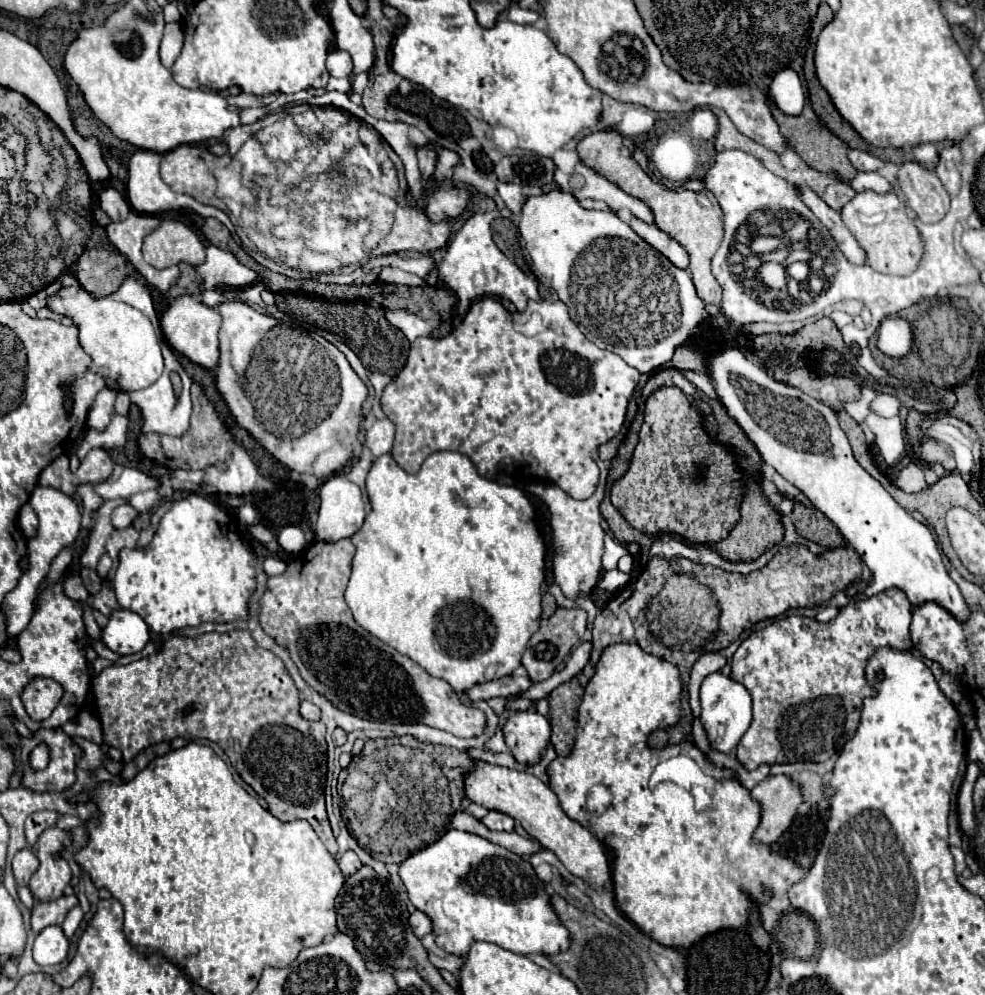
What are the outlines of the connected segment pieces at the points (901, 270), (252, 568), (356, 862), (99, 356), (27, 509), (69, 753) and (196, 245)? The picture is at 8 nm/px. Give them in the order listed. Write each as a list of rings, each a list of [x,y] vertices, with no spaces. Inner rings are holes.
[[[856,193],[856,197],[842,207],[840,215],[866,251],[866,263],[870,267],[890,275],[906,275],[918,267],[918,257],[922,257],[922,239],[918,237],[918,229],[906,205],[894,193]]]
[[[188,495],[176,501],[160,519],[152,541],[146,547],[122,549],[120,563],[112,581],[120,607],[138,613],[150,627],[152,633],[168,639],[172,631],[198,627],[204,621],[210,623],[232,623],[246,621],[250,617],[248,601],[256,591],[256,561],[250,549],[240,539],[238,531],[228,523],[228,513],[208,497]]]
[[[346,851],[344,855],[340,855],[338,857],[338,863],[340,863],[340,869],[342,869],[342,873],[346,877],[362,867],[362,863],[360,863],[360,859],[358,859],[358,855],[354,851]]]
[[[62,287],[48,299],[48,307],[74,321],[80,329],[80,345],[92,357],[90,371],[106,377],[110,389],[144,389],[162,375],[162,353],[154,327],[138,309],[118,301],[96,301],[96,297],[82,287]]]
[[[29,503],[24,504],[22,511],[20,511],[20,527],[22,527],[26,537],[30,537],[30,533],[34,533],[34,529],[38,527],[36,514]]]
[[[40,729],[34,733],[32,739],[22,739],[22,753],[20,753],[20,765],[24,769],[24,779],[22,785],[28,789],[38,789],[42,791],[64,791],[70,787],[76,777],[76,759],[82,755],[78,747],[70,741],[68,735],[62,733],[62,729]],[[46,743],[50,749],[50,763],[42,771],[34,771],[30,767],[30,751],[34,745]]]
[[[162,221],[162,225],[146,237],[142,253],[156,269],[178,263],[198,267],[206,261],[205,245],[198,234],[182,221]]]

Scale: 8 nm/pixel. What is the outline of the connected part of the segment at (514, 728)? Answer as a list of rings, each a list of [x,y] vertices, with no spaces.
[[[522,711],[506,721],[504,737],[518,763],[536,765],[550,741],[550,723],[536,711]]]

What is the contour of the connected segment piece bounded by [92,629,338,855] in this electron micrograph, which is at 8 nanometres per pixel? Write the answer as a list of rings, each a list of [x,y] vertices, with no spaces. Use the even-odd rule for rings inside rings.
[[[230,631],[230,633],[208,633],[208,635],[200,635],[200,637],[172,637],[164,643],[162,651],[160,653],[154,653],[150,657],[144,657],[140,661],[134,661],[134,663],[128,663],[128,665],[112,665],[112,667],[106,667],[102,673],[98,673],[94,679],[92,679],[92,693],[94,693],[94,699],[96,699],[96,707],[98,707],[98,717],[100,717],[100,723],[102,723],[102,731],[104,731],[104,741],[112,747],[118,747],[124,755],[124,761],[132,761],[144,747],[150,747],[150,745],[156,745],[156,743],[162,743],[162,741],[172,741],[176,737],[182,737],[182,739],[210,739],[214,743],[218,743],[226,755],[230,757],[234,769],[238,771],[238,775],[242,777],[242,781],[246,781],[262,799],[266,799],[268,803],[268,811],[280,819],[280,821],[296,821],[296,819],[304,819],[312,825],[312,829],[318,833],[318,837],[322,839],[322,843],[328,847],[328,851],[332,855],[338,853],[338,845],[336,845],[336,839],[332,835],[332,829],[330,829],[330,823],[328,823],[328,817],[326,817],[326,807],[324,807],[324,787],[326,787],[326,727],[324,725],[316,725],[308,719],[304,719],[300,713],[298,713],[298,707],[300,707],[300,693],[290,677],[290,673],[286,671],[282,659],[278,659],[274,653],[270,653],[268,649],[262,649],[254,643],[250,631]],[[194,705],[194,709],[190,713],[184,713],[186,707]]]

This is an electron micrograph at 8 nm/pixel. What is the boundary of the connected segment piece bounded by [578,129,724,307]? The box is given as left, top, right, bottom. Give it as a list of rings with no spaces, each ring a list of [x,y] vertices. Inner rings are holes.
[[[596,131],[586,135],[580,143],[578,143],[578,157],[580,161],[594,169],[596,173],[600,173],[602,177],[606,177],[610,183],[618,185],[624,193],[630,193],[632,197],[638,197],[642,203],[650,205],[650,211],[654,213],[654,223],[658,229],[662,229],[664,233],[668,233],[672,239],[676,239],[690,255],[690,275],[694,281],[694,287],[698,291],[698,297],[706,303],[706,305],[714,305],[720,307],[720,299],[722,299],[722,289],[716,281],[716,277],[710,271],[710,259],[716,253],[722,235],[724,235],[724,217],[722,217],[722,209],[716,201],[716,197],[708,191],[670,191],[664,189],[660,183],[656,183],[654,179],[650,179],[644,169],[634,161],[632,153],[636,147],[636,139],[620,135],[618,131]]]

